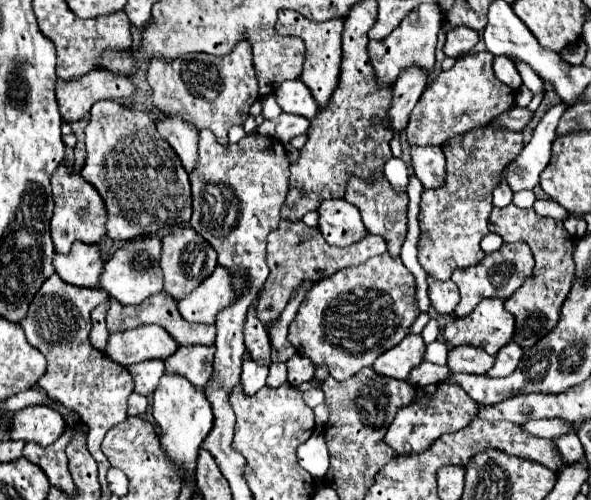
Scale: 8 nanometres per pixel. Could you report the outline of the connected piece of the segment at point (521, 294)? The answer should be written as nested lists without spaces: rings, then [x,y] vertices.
[[[508,205],[502,209],[494,207],[488,219],[488,231],[498,233],[502,239],[524,241],[532,249],[532,255],[536,261],[532,275],[524,281],[520,289],[514,291],[512,297],[504,301],[506,311],[510,311],[516,317],[514,341],[520,347],[528,349],[540,337],[544,337],[544,333],[550,333],[556,327],[556,321],[560,319],[560,305],[564,303],[564,297],[572,287],[574,237],[568,235],[562,221],[556,221],[550,217],[538,217],[534,209],[520,209],[516,205]]]

